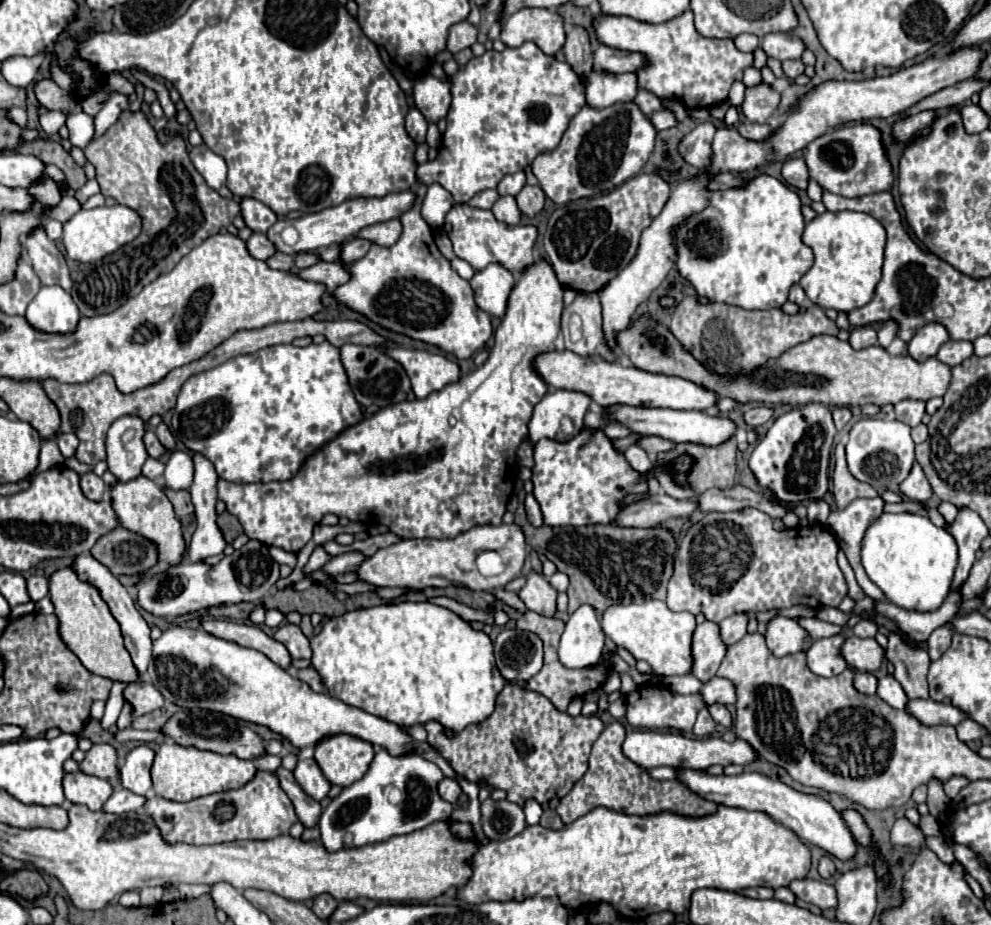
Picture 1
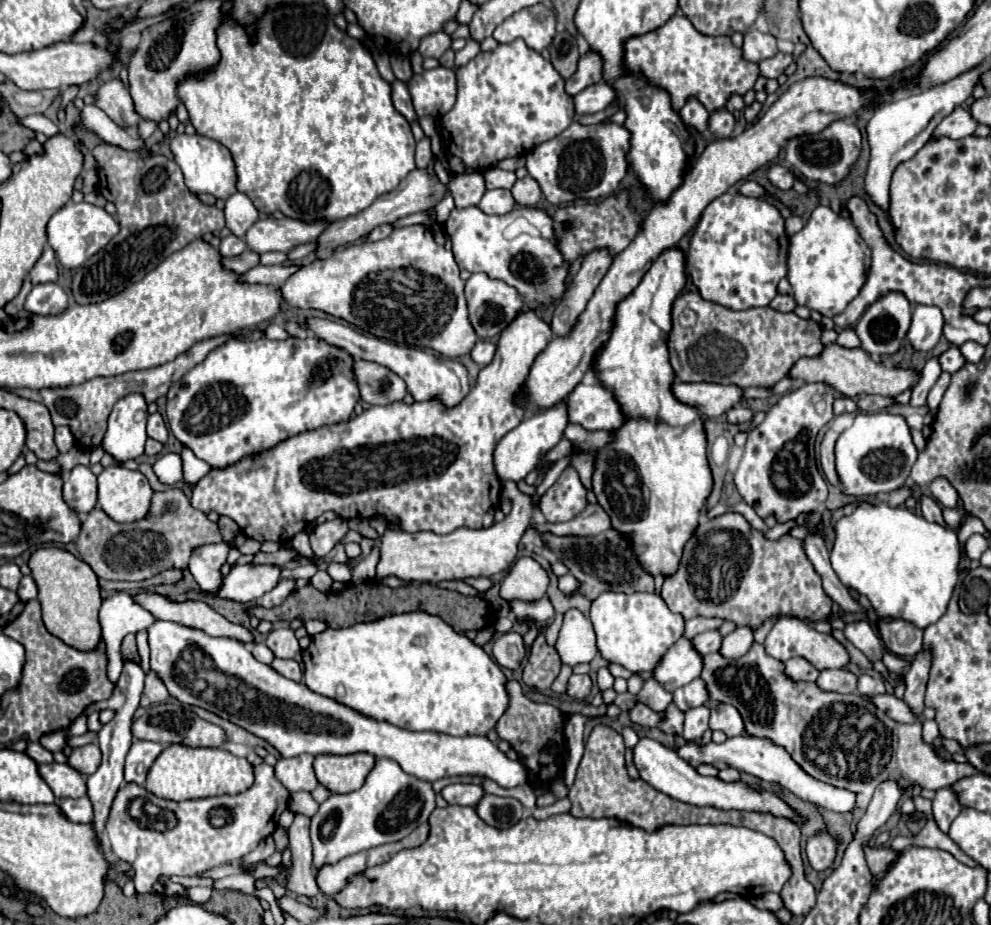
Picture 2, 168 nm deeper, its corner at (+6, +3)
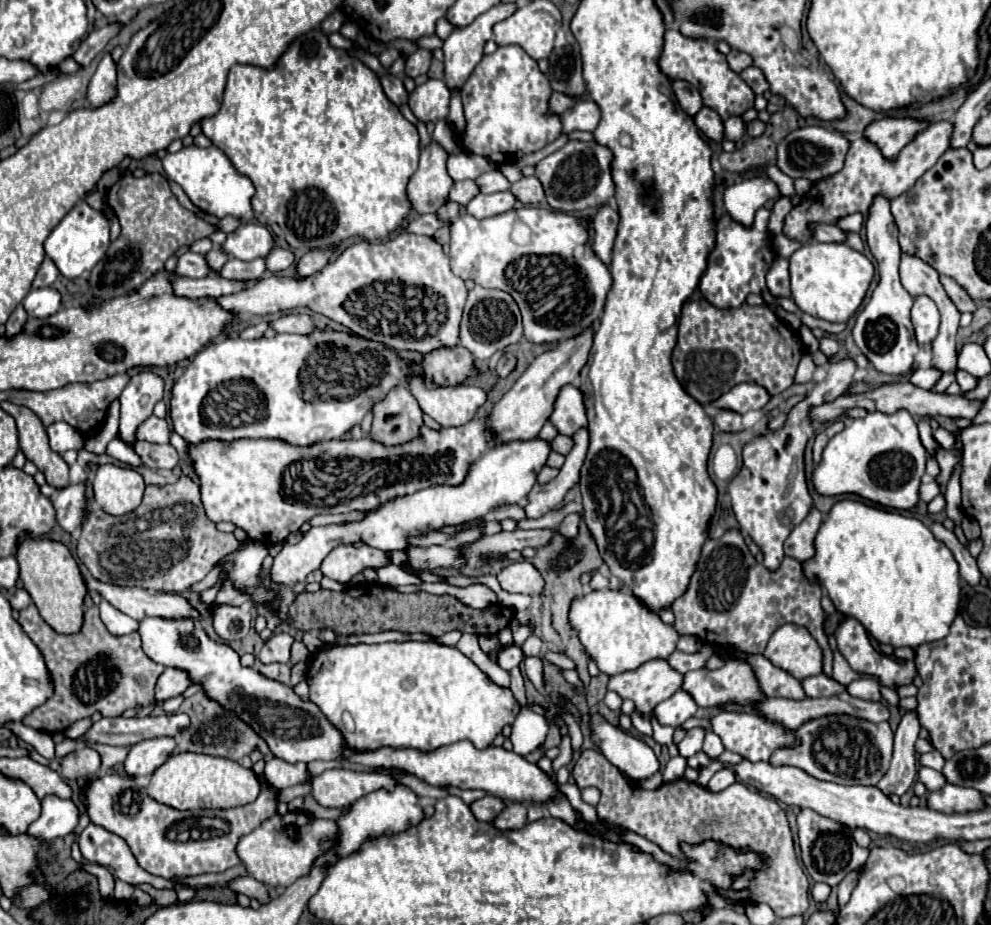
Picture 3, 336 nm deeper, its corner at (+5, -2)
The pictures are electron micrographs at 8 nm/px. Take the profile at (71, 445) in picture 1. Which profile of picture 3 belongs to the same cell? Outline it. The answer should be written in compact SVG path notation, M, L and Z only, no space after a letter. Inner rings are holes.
M65 422L49 424L45 430L47 430L51 450L55 450L59 454L63 454L65 450L81 450L83 448L81 434L73 426L69 426Z

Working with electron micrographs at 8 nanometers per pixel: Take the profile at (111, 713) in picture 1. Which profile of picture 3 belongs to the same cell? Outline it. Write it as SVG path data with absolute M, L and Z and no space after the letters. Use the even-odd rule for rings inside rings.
M101 602L99 604L99 616L105 624L105 628L109 628L109 632L113 632L115 636L121 636L121 634L129 634L129 632L135 632L137 630L137 620L125 616L123 612L119 612L117 608L113 608L109 602Z

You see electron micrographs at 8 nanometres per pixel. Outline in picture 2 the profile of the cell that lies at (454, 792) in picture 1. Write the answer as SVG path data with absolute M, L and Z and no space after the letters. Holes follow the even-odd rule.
M450 783L446 785L440 795L450 803L450 805L468 805L474 807L480 797L484 795L484 789L478 785L462 785L462 783Z

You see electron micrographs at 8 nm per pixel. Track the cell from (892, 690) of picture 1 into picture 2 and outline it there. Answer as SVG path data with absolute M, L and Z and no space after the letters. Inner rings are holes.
M864 673L858 677L858 693L860 695L882 695L886 693L886 681L882 677L872 677Z

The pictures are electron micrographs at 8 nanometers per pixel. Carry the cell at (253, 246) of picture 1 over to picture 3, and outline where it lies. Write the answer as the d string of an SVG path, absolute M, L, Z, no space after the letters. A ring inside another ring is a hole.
M213 248L213 250L207 252L205 260L207 260L207 264L209 264L209 268L213 272L219 272L221 270L221 264L225 264L227 256L225 256L225 252L221 252L221 248Z

